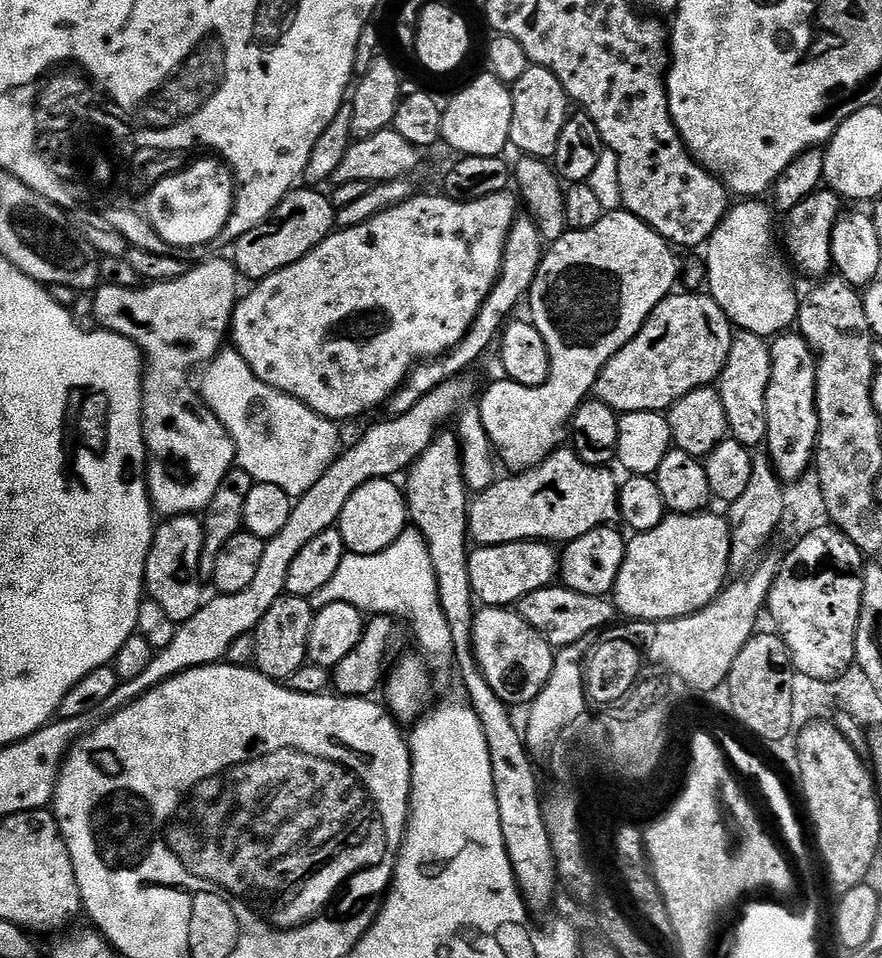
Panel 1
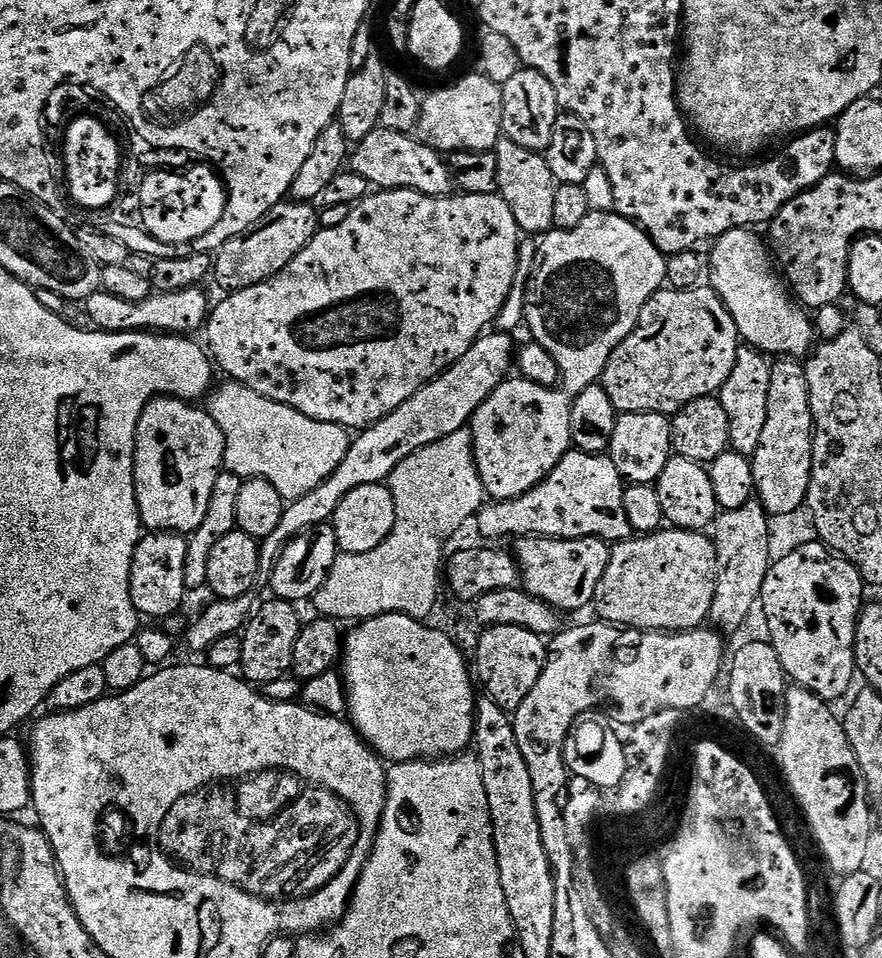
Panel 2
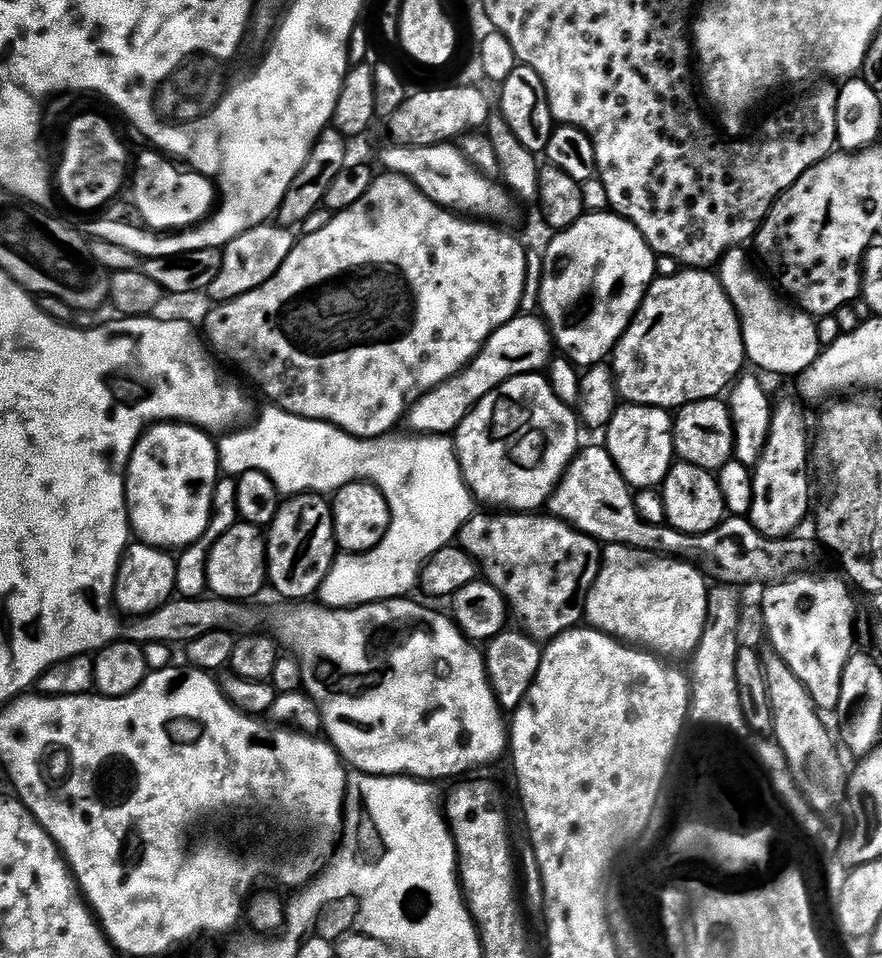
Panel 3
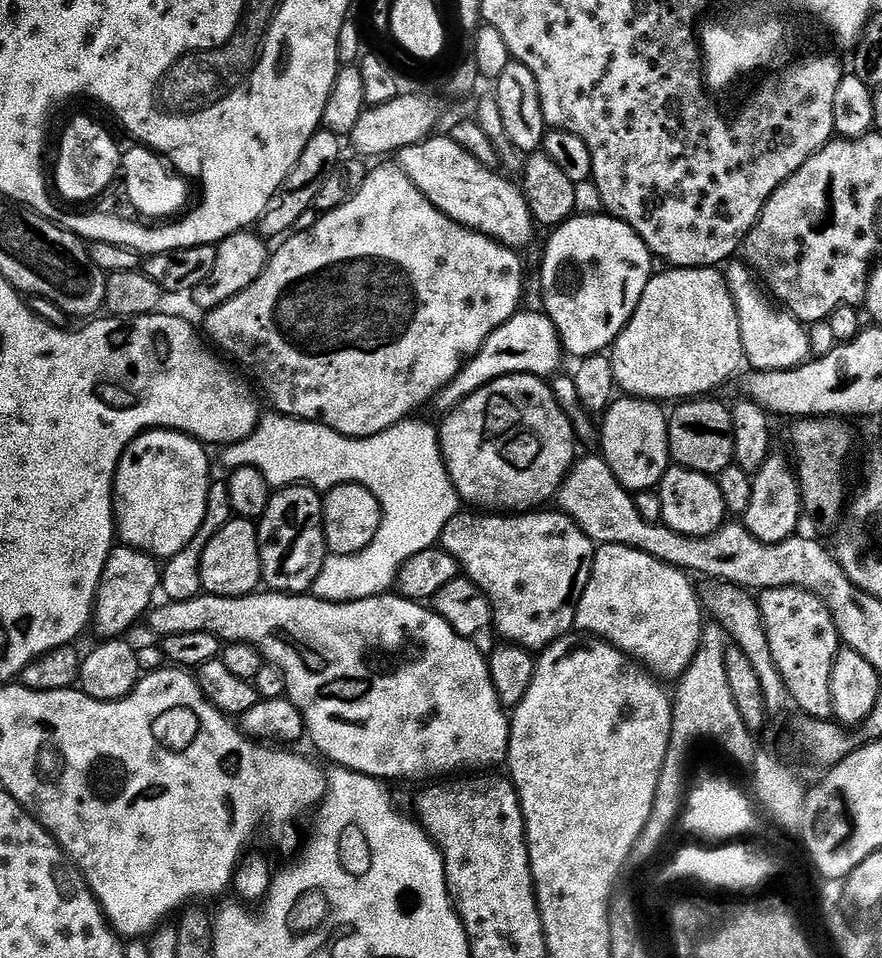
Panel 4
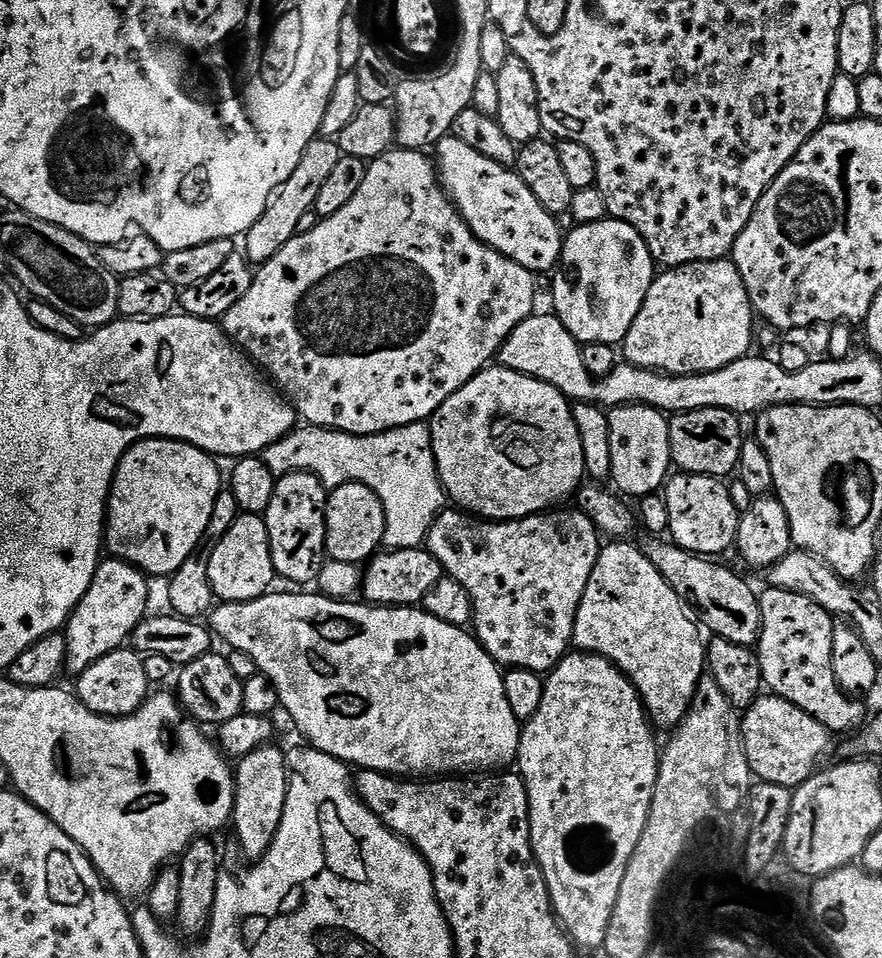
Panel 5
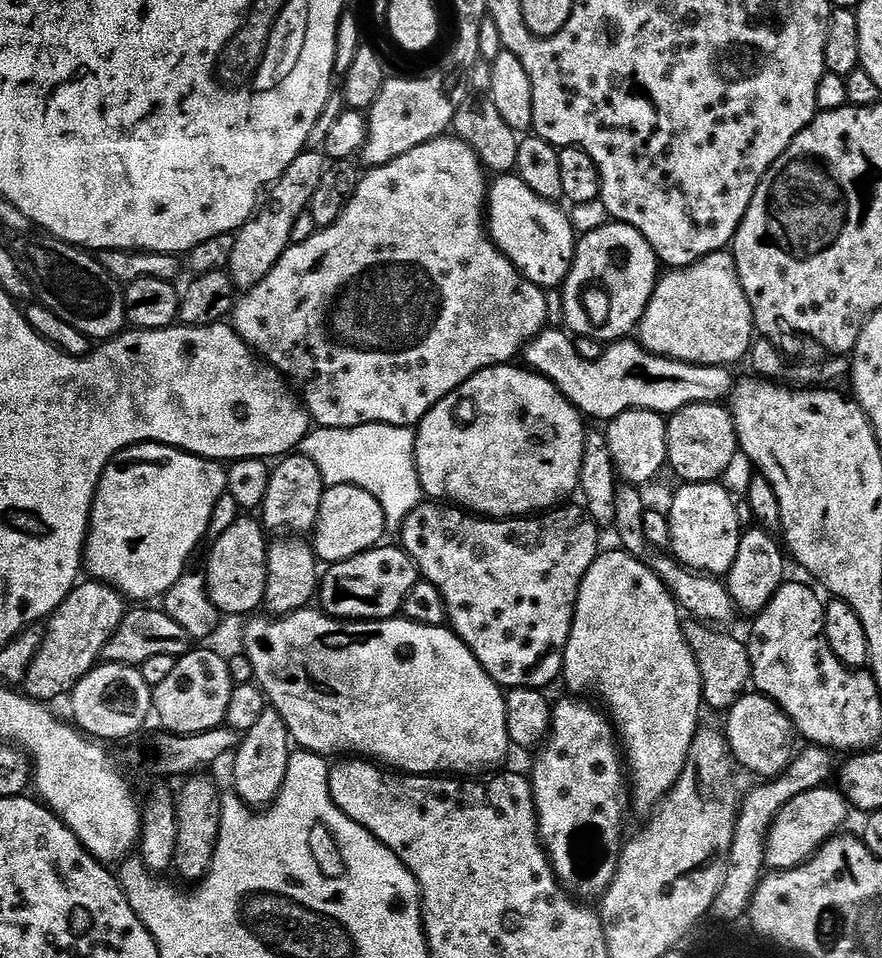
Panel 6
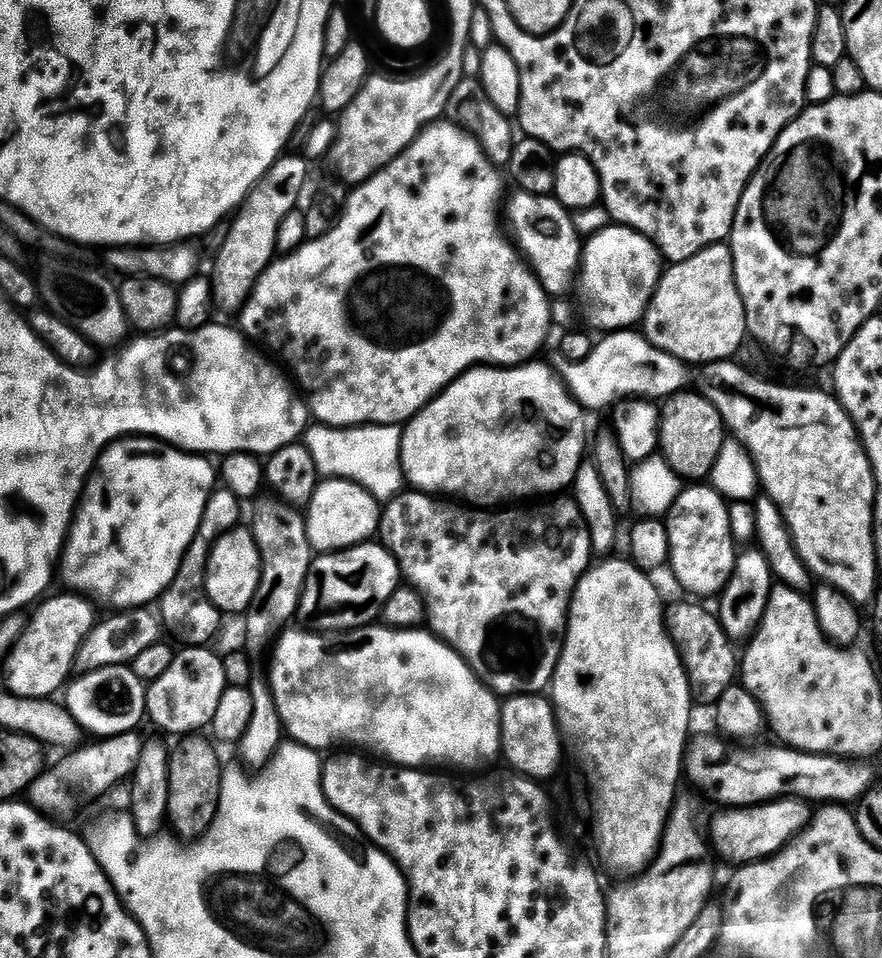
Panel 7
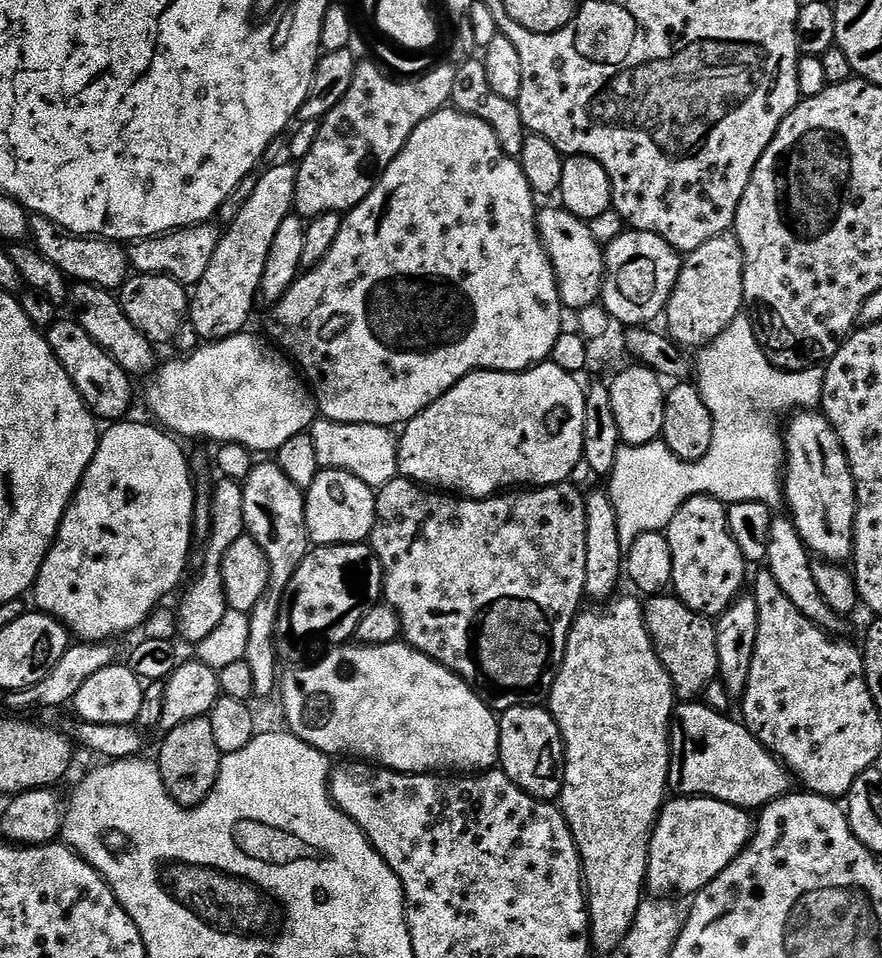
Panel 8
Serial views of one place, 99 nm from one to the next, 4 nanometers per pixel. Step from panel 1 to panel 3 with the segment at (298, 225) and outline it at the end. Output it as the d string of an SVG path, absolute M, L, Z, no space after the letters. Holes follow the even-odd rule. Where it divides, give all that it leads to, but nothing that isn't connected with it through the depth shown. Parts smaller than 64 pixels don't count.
M269 222L259 224L226 244L222 251L221 270L206 289L215 303L224 303L264 285L282 266L296 241L295 233L285 225Z

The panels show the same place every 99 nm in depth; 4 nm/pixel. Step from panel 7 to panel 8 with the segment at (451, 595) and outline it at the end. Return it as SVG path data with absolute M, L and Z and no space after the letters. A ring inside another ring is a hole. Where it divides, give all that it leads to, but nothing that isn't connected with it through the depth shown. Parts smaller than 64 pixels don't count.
M397 478L385 484L379 493L381 505L396 508L396 521L393 524L377 523L374 532L380 541L374 544L375 551L384 565L383 599L396 609L400 616L400 630L403 639L420 652L425 652L431 660L446 666L456 676L461 676L474 691L484 699L485 704L497 713L505 712L519 704L539 705L552 690L556 680L556 670L564 660L568 645L568 635L572 621L581 611L580 599L585 599L586 582L586 506L585 493L579 492L572 482L550 484L535 490L512 490L507 494L497 494L482 500L461 498L456 494L445 494L440 490L429 490L414 480Z

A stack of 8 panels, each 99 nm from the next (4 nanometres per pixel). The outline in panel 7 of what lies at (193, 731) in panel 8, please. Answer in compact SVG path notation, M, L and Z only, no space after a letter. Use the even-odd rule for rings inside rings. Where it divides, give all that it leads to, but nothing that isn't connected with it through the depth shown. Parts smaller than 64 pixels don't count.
M192 734L181 739L169 755L168 776L169 796L167 819L172 829L181 839L199 839L208 831L216 816L217 804L221 796L223 763L215 748L200 734Z

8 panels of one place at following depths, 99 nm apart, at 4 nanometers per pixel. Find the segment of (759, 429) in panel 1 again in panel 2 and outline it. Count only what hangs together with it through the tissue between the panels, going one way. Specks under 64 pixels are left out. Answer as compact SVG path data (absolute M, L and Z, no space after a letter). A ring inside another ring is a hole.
M742 346L736 355L734 370L730 370L730 378L721 386L718 399L722 410L726 410L726 418L730 422L731 451L746 457L753 457L761 441L762 430L767 418L767 394L770 391L772 364L765 353L755 348Z

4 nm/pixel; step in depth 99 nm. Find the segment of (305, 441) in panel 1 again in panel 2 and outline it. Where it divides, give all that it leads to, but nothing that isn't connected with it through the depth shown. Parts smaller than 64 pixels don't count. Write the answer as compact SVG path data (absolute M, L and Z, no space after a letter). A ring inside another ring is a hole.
M224 382L218 388L206 408L224 435L223 467L234 475L265 480L278 494L295 498L310 494L310 490L326 482L338 470L342 458L346 458L350 432L341 424L306 418L306 414L282 406L244 384Z

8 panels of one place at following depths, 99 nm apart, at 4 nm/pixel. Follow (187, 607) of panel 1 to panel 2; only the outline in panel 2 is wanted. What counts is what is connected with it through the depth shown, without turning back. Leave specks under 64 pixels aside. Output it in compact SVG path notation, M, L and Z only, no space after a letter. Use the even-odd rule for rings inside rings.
M153 532L131 549L132 569L126 572L130 582L132 607L144 616L172 616L184 604L186 595L187 539L178 532Z

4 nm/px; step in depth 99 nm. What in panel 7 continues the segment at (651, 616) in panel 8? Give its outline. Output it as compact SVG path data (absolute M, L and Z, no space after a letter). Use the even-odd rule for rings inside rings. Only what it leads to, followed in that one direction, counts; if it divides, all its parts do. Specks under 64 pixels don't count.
M684 600L681 604L667 605L664 614L664 625L668 628L670 638L676 644L677 651L684 663L688 681L695 693L697 705L715 706L718 698L726 692L731 684L738 680L738 652L734 643L724 633L720 617L715 611L703 608L703 603ZM689 600L689 601L688 601ZM696 603L696 604L691 604Z

